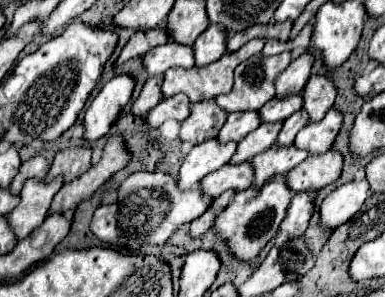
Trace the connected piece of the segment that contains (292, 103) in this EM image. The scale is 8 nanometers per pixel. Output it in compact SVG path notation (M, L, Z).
M302 93L284 97L284 99L274 97L260 109L260 117L262 121L282 121L290 117L290 113L296 113L298 109L302 109Z

